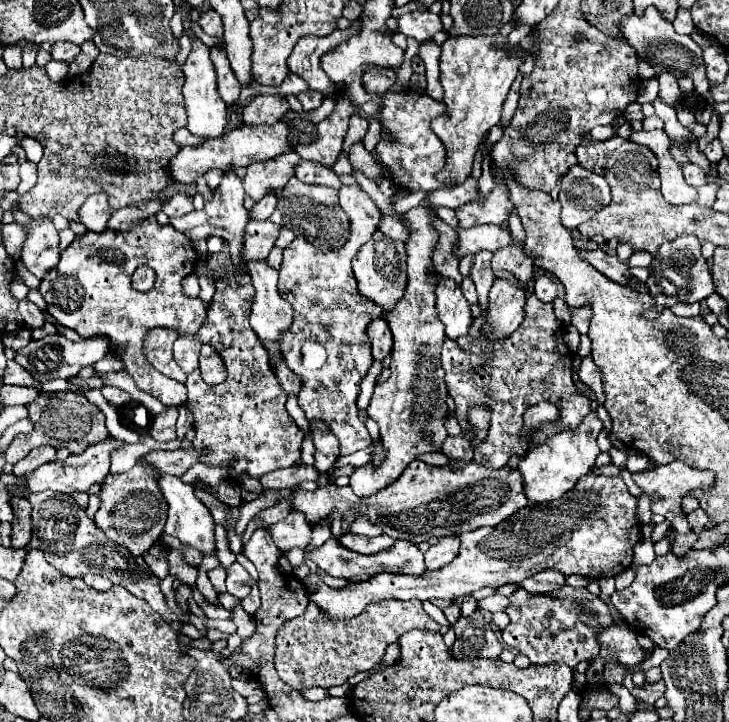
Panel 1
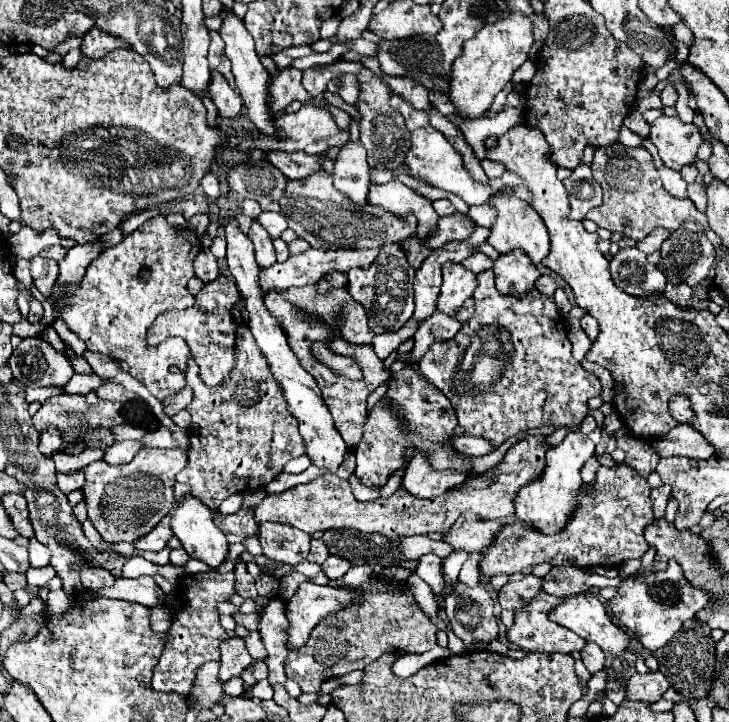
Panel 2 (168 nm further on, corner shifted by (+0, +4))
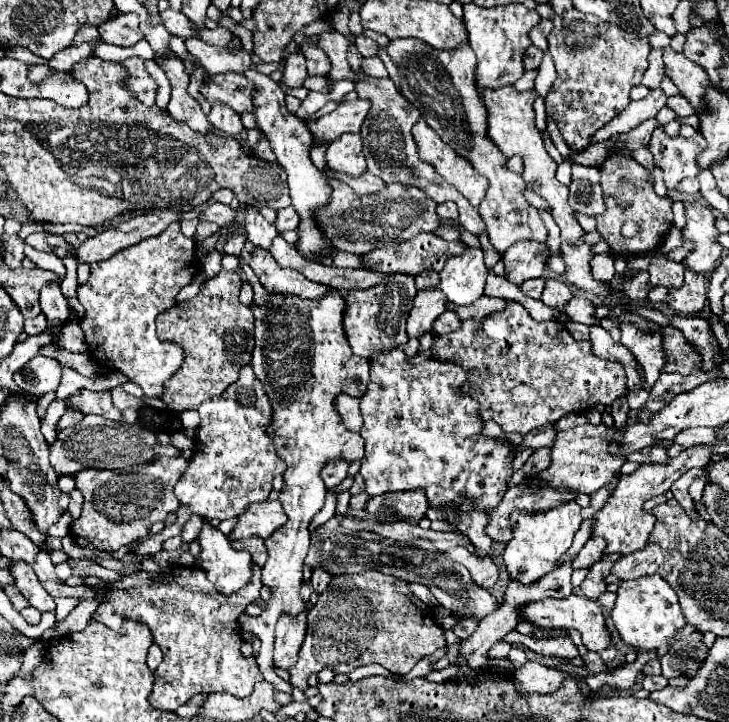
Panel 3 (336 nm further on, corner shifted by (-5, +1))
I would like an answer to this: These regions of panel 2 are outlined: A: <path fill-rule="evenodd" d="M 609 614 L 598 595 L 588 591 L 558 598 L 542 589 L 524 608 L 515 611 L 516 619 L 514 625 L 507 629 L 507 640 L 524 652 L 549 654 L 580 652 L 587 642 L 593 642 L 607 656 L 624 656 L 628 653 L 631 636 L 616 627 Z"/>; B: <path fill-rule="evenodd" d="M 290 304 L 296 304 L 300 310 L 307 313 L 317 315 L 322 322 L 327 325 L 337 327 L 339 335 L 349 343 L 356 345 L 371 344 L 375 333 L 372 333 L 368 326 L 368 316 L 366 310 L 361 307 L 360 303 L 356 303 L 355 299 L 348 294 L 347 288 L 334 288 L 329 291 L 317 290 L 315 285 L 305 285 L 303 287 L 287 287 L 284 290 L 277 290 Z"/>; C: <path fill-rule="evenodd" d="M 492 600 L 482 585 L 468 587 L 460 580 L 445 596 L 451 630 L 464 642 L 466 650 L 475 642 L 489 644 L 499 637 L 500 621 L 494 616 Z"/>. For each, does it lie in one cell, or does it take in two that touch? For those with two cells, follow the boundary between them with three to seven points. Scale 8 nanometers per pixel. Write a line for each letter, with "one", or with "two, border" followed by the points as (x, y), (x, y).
A: two, border (562, 598), (547, 615), (554, 622), (565, 626), (587, 641)
B: one
C: one

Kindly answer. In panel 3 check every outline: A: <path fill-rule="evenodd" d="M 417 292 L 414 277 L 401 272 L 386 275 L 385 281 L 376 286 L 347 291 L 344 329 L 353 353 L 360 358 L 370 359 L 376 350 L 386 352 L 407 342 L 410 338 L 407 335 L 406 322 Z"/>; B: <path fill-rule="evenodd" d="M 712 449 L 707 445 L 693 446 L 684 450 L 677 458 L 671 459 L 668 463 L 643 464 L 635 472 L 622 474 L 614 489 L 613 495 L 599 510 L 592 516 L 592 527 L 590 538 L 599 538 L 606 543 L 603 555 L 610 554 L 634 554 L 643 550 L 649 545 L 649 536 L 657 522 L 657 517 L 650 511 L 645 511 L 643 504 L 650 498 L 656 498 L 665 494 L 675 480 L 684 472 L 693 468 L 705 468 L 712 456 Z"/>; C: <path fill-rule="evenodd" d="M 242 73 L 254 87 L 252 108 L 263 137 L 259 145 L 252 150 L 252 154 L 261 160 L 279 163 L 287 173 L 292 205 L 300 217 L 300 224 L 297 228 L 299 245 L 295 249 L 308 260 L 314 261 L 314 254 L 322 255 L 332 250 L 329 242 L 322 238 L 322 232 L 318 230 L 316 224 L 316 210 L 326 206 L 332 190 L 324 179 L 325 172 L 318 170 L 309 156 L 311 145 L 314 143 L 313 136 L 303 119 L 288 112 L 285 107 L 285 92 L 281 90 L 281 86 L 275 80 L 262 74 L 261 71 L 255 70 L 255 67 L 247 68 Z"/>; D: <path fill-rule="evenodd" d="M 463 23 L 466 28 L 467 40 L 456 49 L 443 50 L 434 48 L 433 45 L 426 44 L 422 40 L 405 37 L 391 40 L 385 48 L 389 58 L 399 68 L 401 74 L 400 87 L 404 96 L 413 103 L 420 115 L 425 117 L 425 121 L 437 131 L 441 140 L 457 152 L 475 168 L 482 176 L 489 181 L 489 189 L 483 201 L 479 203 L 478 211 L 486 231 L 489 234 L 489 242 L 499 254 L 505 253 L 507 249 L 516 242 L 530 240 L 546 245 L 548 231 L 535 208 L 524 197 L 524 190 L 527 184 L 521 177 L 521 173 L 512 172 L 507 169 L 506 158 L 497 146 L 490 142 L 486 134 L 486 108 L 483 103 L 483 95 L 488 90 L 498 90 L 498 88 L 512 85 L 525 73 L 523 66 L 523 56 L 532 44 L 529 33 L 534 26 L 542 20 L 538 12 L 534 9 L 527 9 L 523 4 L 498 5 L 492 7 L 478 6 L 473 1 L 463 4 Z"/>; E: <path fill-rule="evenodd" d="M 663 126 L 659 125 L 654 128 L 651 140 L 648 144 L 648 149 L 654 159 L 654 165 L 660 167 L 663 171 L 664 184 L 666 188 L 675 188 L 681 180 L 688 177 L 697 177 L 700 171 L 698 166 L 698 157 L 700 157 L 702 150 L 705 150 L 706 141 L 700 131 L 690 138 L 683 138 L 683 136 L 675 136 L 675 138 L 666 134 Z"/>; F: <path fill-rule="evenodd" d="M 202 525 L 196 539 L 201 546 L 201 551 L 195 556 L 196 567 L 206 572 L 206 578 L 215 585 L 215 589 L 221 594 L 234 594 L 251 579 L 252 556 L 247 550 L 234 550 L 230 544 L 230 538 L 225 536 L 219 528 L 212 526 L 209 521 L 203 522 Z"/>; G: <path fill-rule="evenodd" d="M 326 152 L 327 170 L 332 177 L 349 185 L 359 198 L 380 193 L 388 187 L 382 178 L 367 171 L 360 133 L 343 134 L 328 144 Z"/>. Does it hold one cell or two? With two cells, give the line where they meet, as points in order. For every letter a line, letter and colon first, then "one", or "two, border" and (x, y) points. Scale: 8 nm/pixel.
A: one
B: one
C: two, border (263, 138), (268, 142), (278, 162)
D: two, border (467, 39), (476, 61), (474, 69), (475, 85), (477, 91), (482, 96)
E: one
F: one
G: two, border (366, 171), (360, 176), (350, 176), (334, 170), (330, 172)

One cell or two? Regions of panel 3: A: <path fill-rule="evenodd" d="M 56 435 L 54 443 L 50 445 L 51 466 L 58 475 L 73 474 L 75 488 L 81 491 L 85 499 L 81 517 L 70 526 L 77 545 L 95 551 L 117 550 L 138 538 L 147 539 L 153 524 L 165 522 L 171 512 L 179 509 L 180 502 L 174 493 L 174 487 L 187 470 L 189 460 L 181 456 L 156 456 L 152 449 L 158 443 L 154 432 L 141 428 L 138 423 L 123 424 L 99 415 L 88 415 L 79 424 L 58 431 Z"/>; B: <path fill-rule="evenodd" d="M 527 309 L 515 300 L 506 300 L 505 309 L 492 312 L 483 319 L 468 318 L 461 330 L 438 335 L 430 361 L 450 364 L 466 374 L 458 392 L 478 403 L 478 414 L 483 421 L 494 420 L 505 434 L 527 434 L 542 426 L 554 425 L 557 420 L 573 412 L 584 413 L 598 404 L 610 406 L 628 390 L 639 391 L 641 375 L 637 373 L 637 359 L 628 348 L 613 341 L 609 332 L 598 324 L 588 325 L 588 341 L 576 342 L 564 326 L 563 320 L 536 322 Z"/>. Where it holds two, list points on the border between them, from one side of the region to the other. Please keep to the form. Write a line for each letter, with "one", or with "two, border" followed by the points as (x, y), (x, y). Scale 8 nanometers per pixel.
A: two, border (155, 456), (134, 463), (129, 467), (114, 469), (84, 467), (73, 474)
B: two, border (588, 340), (591, 351), (598, 358), (617, 361), (622, 366), (628, 389)

